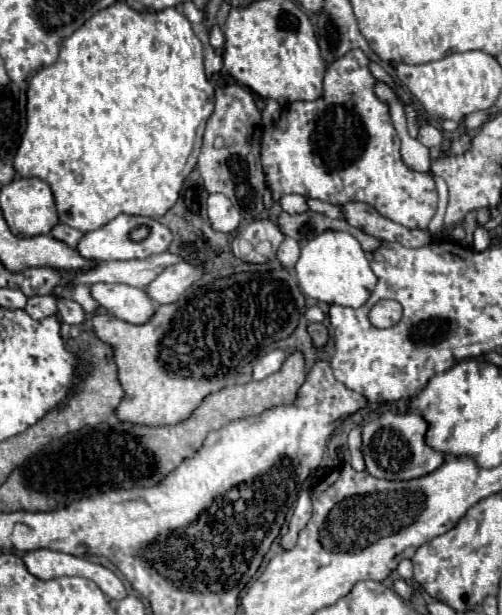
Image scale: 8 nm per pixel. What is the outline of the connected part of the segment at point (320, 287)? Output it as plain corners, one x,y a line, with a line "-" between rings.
325,231
323,235
313,237
301,249
301,257
295,265
297,281
303,293
319,303
343,305
343,307
363,307
375,289
377,277
369,267
369,261
359,245
359,241
341,231

